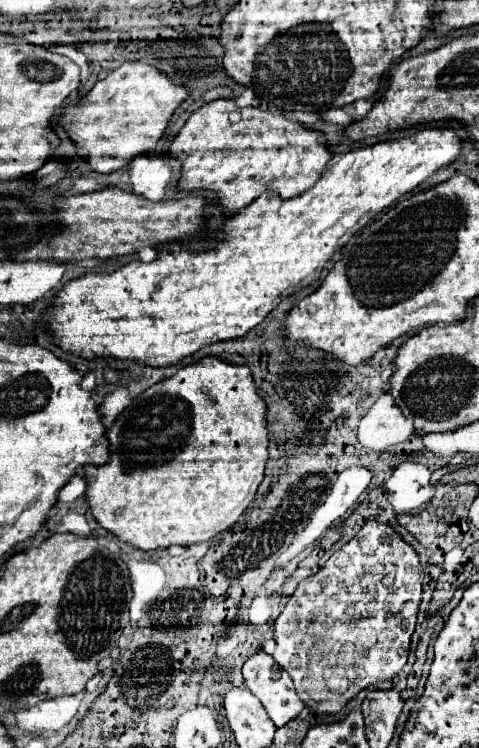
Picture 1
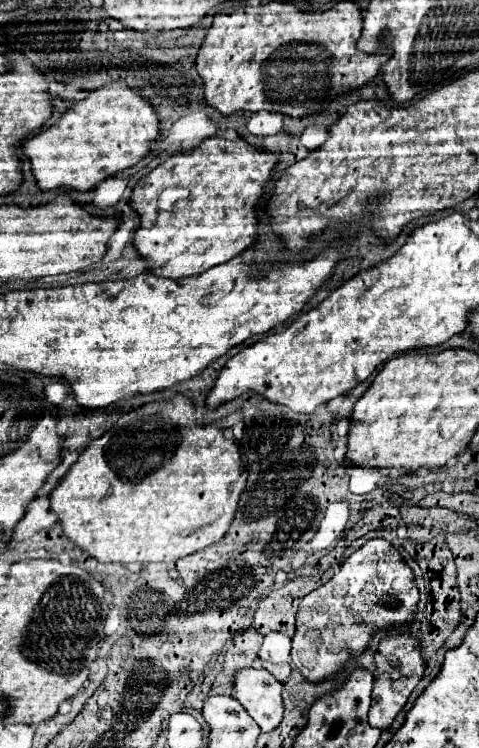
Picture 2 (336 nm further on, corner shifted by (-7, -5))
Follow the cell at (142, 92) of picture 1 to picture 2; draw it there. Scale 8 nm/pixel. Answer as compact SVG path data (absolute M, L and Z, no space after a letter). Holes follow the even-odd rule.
M111 82L105 84L93 92L81 102L75 102L51 128L35 134L33 138L23 142L23 154L31 162L33 176L37 180L37 186L47 192L55 188L73 188L79 192L95 188L105 178L135 166L141 158L147 156L151 142L159 136L159 118L155 116L155 110L135 94L135 90L127 88L123 82Z

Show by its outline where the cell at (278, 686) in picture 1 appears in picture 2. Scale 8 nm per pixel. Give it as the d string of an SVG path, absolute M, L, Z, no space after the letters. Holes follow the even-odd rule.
M243 668L235 672L233 698L241 702L247 714L259 724L261 732L271 732L283 718L283 684L267 670Z

